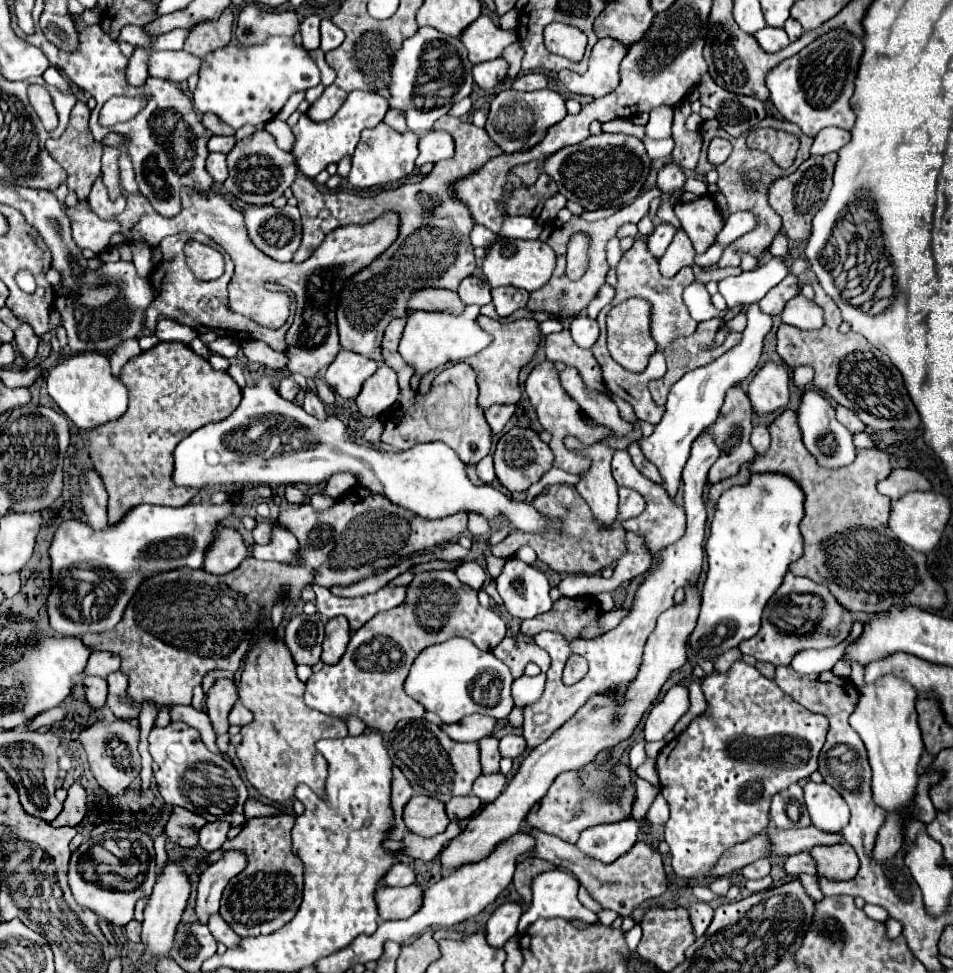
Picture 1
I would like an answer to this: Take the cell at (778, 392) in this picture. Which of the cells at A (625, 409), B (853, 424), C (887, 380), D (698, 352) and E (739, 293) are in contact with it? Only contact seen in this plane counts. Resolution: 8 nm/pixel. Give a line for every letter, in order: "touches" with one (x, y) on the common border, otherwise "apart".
A: apart
B: apart
C: touches (786, 364)
D: apart
E: apart

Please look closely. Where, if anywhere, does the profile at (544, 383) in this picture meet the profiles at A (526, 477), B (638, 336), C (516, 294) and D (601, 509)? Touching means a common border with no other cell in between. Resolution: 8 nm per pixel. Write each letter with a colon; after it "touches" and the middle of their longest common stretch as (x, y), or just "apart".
A: touches (552, 453)
B: apart
C: apart
D: touches (584, 446)

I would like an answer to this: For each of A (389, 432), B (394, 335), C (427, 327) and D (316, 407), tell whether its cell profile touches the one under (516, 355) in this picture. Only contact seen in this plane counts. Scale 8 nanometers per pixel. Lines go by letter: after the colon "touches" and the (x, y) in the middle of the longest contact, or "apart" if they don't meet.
A: touches (476, 384)
B: apart
C: touches (485, 331)
D: apart

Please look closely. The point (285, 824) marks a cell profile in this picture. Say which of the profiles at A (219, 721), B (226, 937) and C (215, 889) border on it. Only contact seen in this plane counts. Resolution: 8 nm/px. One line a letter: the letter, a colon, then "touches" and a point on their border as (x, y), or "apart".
A: apart
B: touches (229, 925)
C: touches (234, 875)

